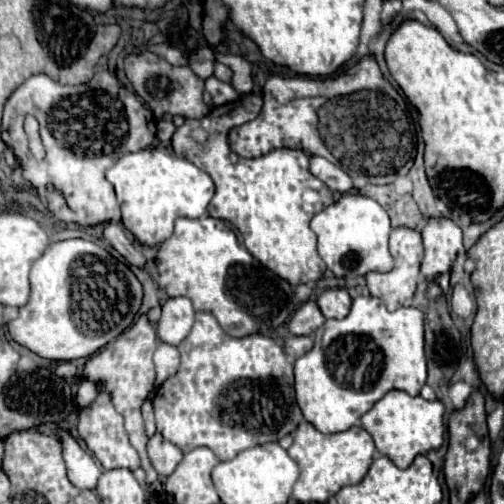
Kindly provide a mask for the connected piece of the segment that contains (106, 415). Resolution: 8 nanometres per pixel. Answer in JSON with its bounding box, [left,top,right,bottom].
[78,391,140,471]

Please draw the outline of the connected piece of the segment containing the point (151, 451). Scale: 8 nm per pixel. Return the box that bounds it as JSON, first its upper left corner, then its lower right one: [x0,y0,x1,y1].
[148,433,182,477]

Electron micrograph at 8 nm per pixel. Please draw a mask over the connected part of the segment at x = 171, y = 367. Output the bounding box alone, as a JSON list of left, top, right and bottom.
[154,343,180,385]

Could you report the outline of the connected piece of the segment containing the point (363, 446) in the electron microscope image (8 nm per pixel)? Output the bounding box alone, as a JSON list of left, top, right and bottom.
[288,421,374,503]

